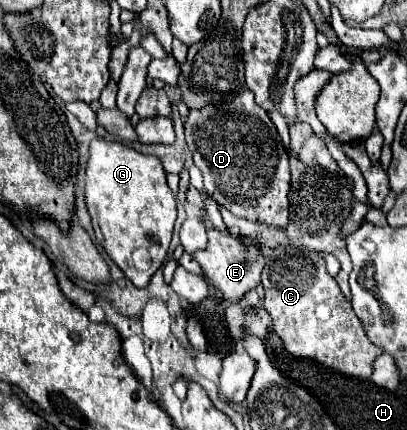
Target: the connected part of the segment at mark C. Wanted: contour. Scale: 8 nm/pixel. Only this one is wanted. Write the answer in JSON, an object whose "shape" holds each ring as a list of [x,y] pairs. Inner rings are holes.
{"shape":[[[305,246],[273,248],[263,268],[263,288],[263,308],[269,312],[273,330],[289,354],[317,360],[331,370],[355,378],[369,378],[373,374],[373,362],[383,350],[369,342],[361,320],[345,300],[335,278],[329,276],[325,260],[317,252]]]}

